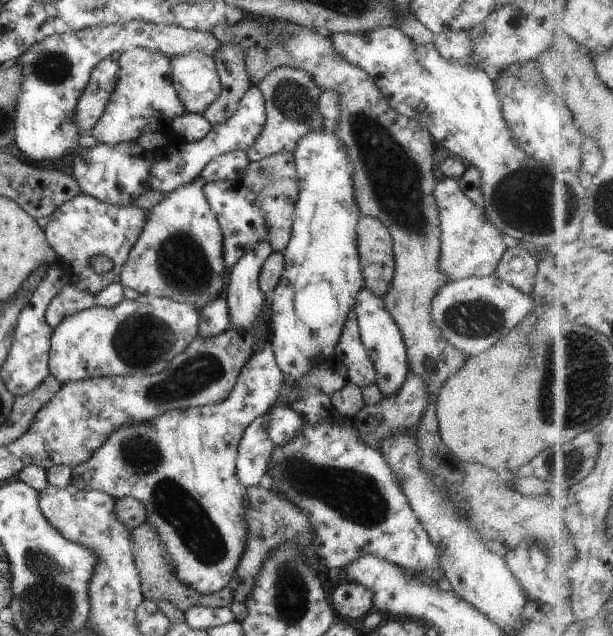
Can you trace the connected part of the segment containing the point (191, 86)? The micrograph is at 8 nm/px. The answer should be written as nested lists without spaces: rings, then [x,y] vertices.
[[[202,51],[170,55],[173,85],[186,112],[201,113],[221,93],[215,60]]]

